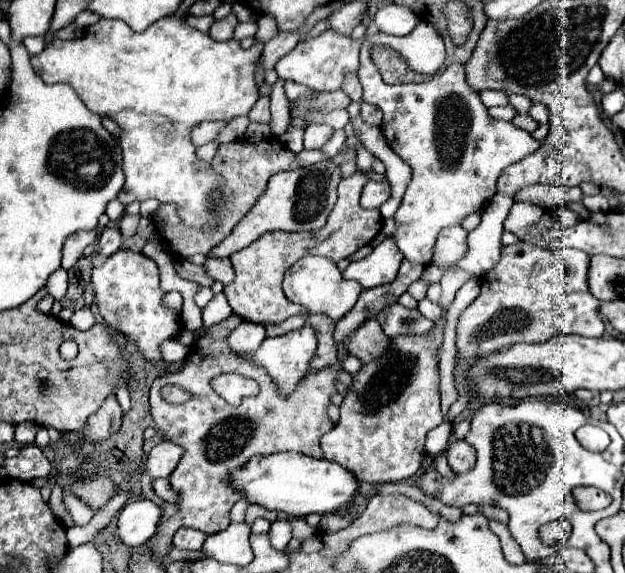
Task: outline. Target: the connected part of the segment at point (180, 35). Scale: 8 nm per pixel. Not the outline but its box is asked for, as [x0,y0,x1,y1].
[31,16,261,230]

